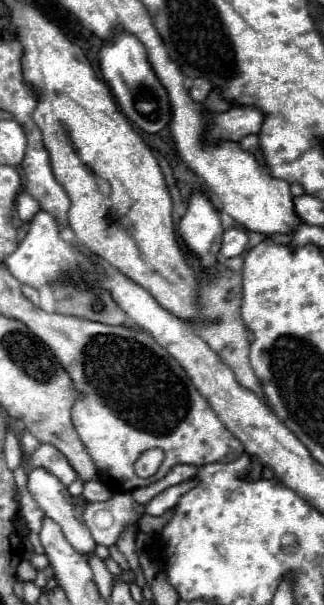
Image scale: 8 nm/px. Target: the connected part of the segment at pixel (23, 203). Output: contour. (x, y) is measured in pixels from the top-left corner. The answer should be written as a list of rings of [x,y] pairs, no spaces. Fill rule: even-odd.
[[[23,190],[23,192],[17,196],[17,212],[19,212],[19,218],[21,218],[23,222],[29,222],[29,220],[33,218],[33,214],[39,212],[39,202]]]

